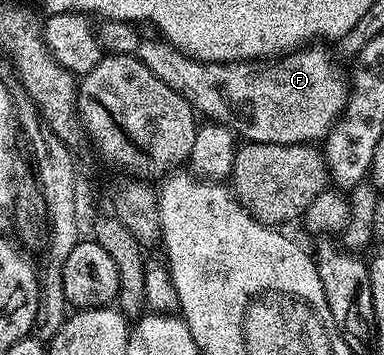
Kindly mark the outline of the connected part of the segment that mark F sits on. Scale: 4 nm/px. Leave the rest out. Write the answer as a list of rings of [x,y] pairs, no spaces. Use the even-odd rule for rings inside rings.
[[[104,20],[99,23],[98,35],[100,44],[107,53],[110,54],[134,54],[141,62],[150,67],[158,76],[158,80],[162,80],[162,84],[170,84],[170,88],[174,88],[176,92],[182,95],[185,100],[192,105],[193,110],[197,115],[206,117],[205,119],[213,120],[215,123],[223,123],[225,126],[234,131],[241,139],[249,142],[261,142],[262,144],[298,144],[303,142],[305,144],[316,144],[321,141],[331,130],[332,126],[340,115],[344,113],[344,106],[348,103],[348,96],[350,93],[350,78],[344,70],[327,54],[324,50],[319,50],[316,44],[308,44],[299,50],[293,50],[291,54],[285,54],[277,57],[275,60],[257,60],[254,62],[200,62],[197,58],[191,58],[183,54],[176,46],[170,45],[168,42],[156,38],[143,38],[139,34],[137,27],[131,22],[113,22],[111,20]]]

